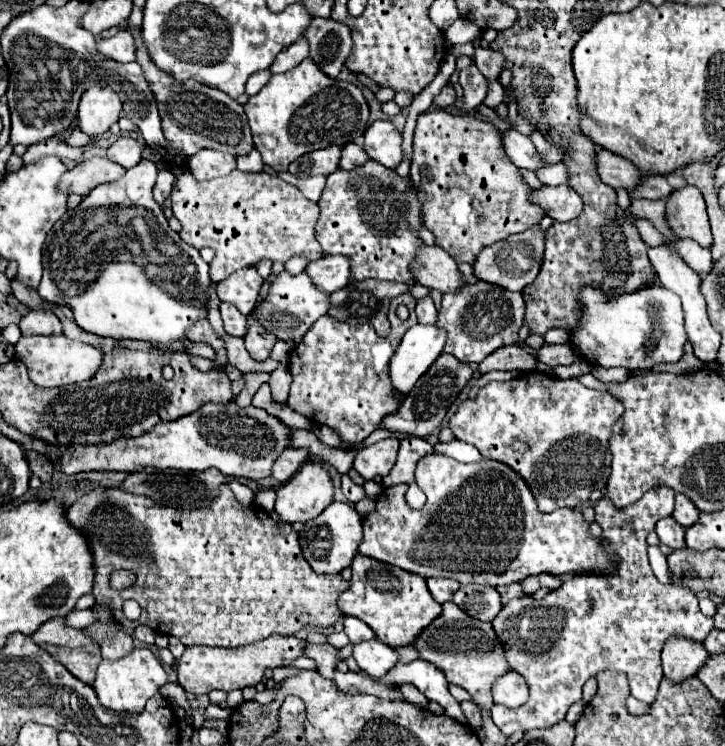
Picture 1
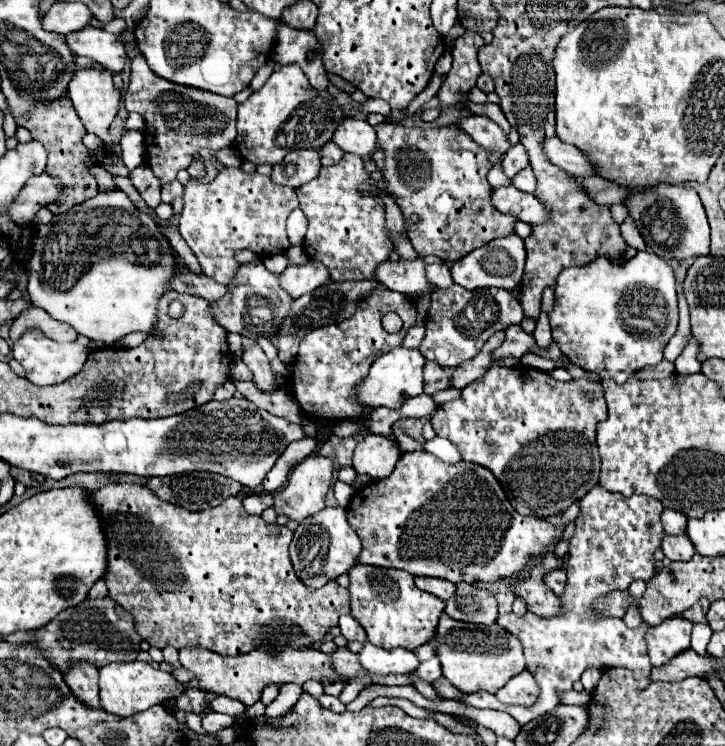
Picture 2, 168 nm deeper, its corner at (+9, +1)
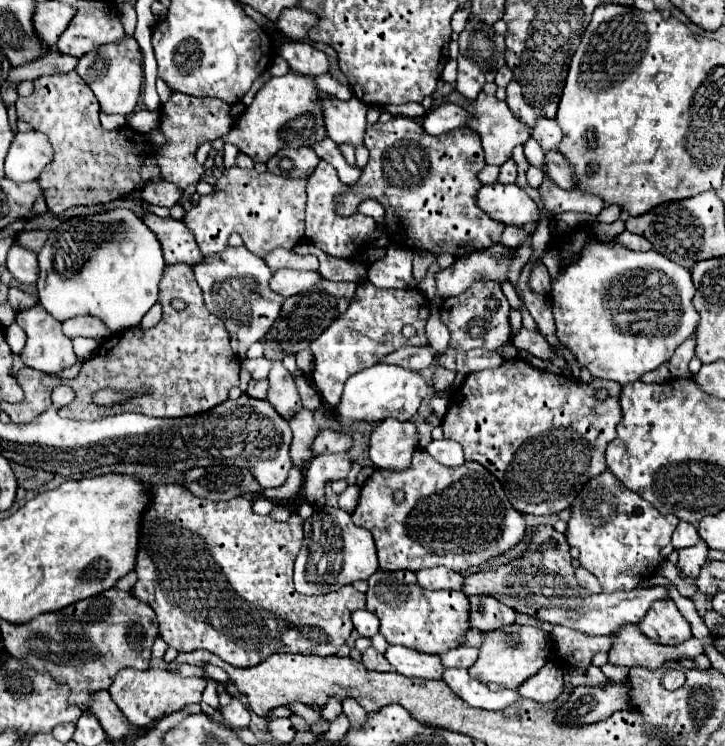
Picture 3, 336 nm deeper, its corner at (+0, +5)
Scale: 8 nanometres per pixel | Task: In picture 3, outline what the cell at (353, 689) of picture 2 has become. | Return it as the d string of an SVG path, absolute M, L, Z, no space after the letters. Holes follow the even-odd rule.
M353 698L343 700L343 712L349 716L351 726L361 726L361 724L365 724L365 710L363 710Z

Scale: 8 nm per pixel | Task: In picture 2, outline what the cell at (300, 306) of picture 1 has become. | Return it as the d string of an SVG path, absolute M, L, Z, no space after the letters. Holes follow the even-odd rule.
M252 260L248 264L240 264L236 276L226 286L226 294L210 304L210 312L214 320L226 330L256 340L260 336L272 338L278 332L278 326L288 316L288 308L292 298L278 284L278 274L272 274L264 268L262 260Z

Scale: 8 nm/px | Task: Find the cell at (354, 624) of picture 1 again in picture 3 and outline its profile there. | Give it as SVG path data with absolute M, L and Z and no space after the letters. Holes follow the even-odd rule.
M357 610L357 612L353 612L351 618L353 618L353 626L359 632L359 636L371 638L379 632L379 620L375 614L371 614L367 610Z

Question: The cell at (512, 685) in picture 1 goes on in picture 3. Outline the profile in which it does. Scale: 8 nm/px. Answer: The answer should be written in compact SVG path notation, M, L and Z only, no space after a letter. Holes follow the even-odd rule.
M547 662L535 676L531 676L529 680L525 680L525 684L521 684L519 694L527 700L547 704L561 694L561 686L563 686L563 670L557 664Z

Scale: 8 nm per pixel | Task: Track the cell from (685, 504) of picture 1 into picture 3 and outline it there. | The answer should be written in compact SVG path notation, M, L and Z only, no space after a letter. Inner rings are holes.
M679 522L675 534L673 534L673 546L675 550L679 548L687 548L687 546L695 546L699 542L699 532L693 524L689 522Z

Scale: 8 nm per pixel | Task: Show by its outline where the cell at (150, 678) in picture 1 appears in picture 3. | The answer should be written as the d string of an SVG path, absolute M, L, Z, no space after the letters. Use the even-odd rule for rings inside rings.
M123 668L115 676L109 692L111 692L113 702L125 714L125 718L133 726L145 728L145 726L151 726L151 722L155 722L155 720L171 714L171 712L177 712L187 704L195 704L195 702L199 704L203 688L205 688L205 680L199 676L183 678L175 672L161 670L161 668L147 668L145 672L135 670L135 668Z

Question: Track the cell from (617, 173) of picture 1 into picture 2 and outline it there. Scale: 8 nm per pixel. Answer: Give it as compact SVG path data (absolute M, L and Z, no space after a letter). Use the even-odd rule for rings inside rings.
M556 136L544 140L544 154L554 166L562 168L564 172L568 172L572 176L596 174L592 170L592 164L588 162L588 158L576 146L568 146L568 144L560 142Z

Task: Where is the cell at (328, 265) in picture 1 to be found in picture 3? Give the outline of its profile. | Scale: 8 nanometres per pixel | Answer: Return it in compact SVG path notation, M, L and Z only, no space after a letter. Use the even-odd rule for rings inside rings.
M277 270L271 278L271 290L275 290L277 294L289 298L293 294L301 294L307 292L309 288L317 286L317 282L321 282L321 274L317 270L305 272L305 270Z

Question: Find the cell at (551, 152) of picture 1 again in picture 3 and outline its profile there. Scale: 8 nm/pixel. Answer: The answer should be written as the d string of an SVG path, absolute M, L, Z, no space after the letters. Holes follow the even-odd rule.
M507 160L503 166L501 166L501 174L499 174L499 182L503 184L511 184L517 180L517 164L513 160Z

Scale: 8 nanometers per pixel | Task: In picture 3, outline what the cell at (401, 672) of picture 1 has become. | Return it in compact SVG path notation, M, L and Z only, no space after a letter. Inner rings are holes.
M453 648L441 654L443 668L469 668L477 658L477 648Z

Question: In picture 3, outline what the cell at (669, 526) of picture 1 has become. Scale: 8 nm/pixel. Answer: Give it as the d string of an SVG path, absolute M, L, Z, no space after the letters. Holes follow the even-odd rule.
M699 540L693 548L681 548L677 552L679 552L677 566L681 568L681 572L689 578L695 578L699 574L701 566L705 564L709 550L707 550L707 544L703 540Z

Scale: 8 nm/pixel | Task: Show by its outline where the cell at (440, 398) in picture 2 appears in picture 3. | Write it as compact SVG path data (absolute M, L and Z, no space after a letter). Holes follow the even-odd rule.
M375 364L371 368L365 368L357 374L353 374L345 382L345 390L341 396L341 404L337 406L335 414L339 422L353 424L359 420L385 420L385 418L397 418L397 420L411 420L417 414L419 404L423 398L439 394L433 384L427 382L427 378L421 372L413 372L409 368L401 368L397 364Z

